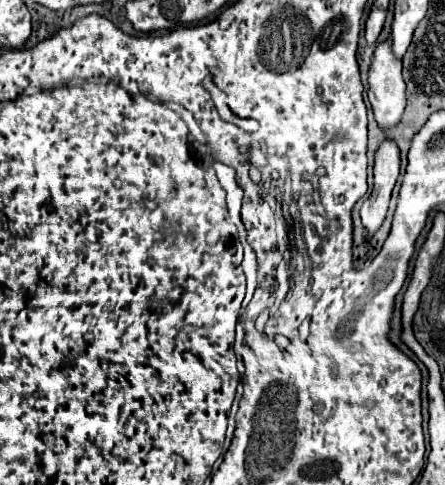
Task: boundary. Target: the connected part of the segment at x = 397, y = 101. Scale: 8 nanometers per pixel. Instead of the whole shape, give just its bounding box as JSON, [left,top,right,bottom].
[369,40,405,132]

